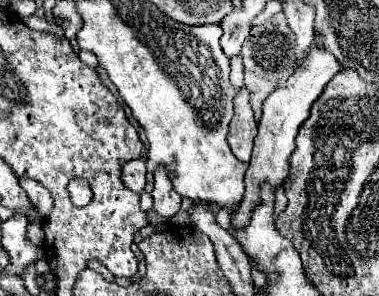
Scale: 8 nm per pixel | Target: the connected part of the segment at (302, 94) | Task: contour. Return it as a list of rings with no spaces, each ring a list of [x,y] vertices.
[[[311,43],[311,49],[303,57],[303,67],[295,71],[281,87],[277,87],[263,103],[263,117],[259,121],[259,135],[255,137],[255,149],[253,157],[249,161],[249,169],[245,173],[245,197],[237,211],[231,215],[233,227],[243,227],[249,223],[251,211],[259,203],[259,185],[263,181],[271,183],[273,187],[285,185],[289,177],[289,157],[295,151],[295,135],[303,121],[309,117],[309,109],[313,101],[319,97],[319,93],[325,89],[325,85],[341,71],[335,55],[319,47],[317,43]]]

